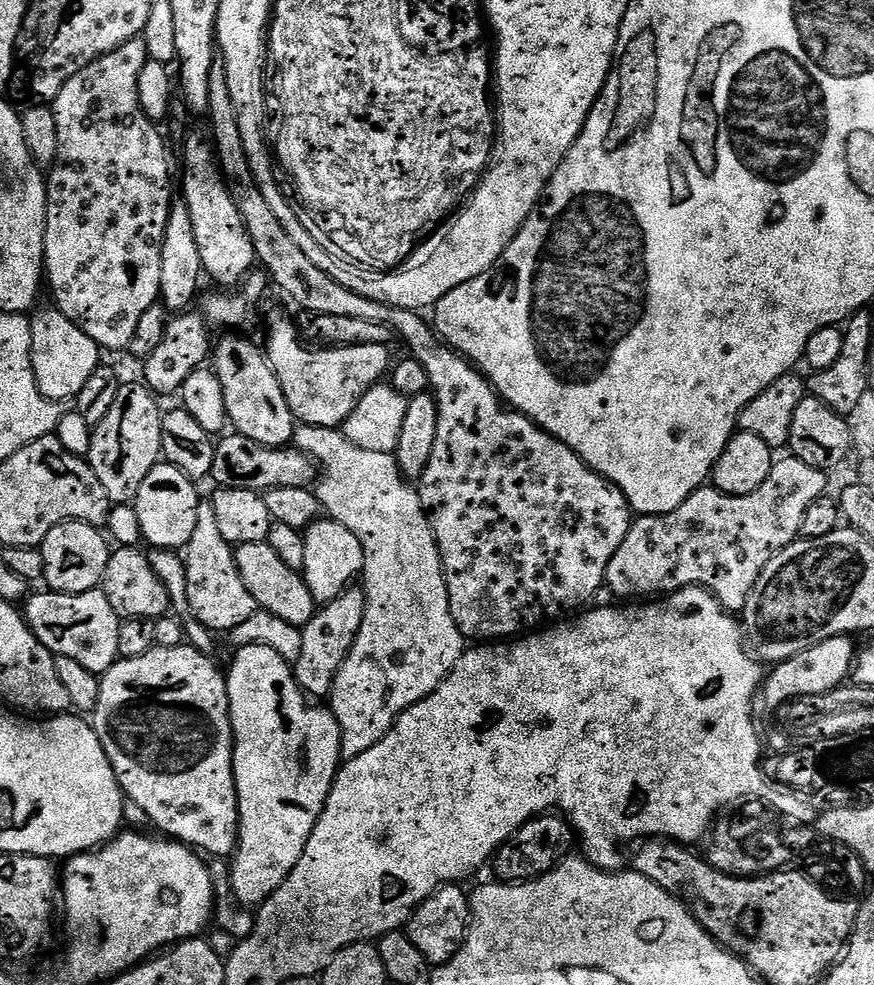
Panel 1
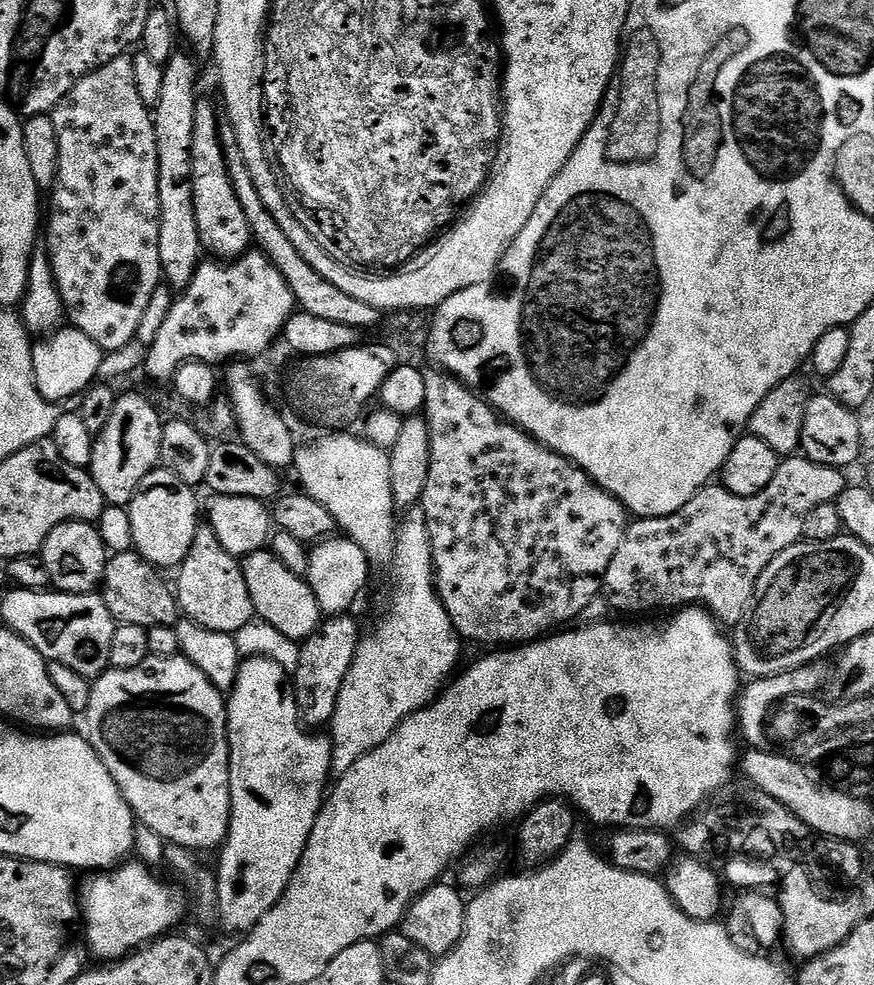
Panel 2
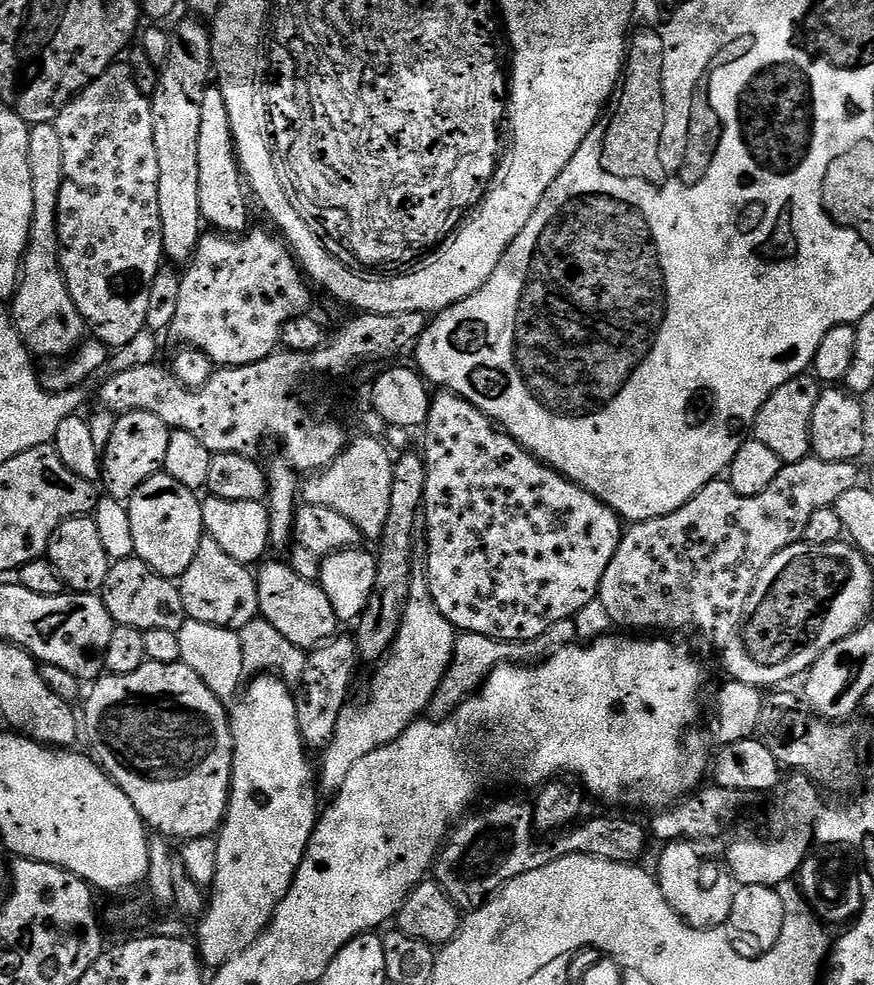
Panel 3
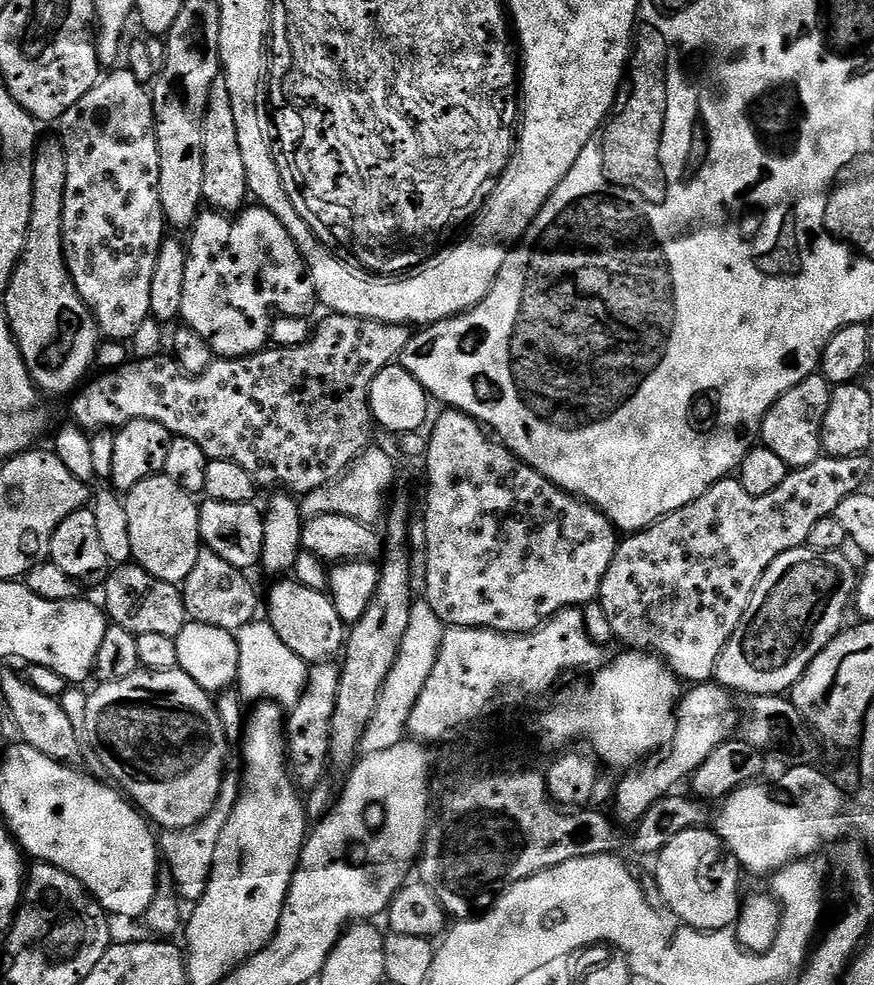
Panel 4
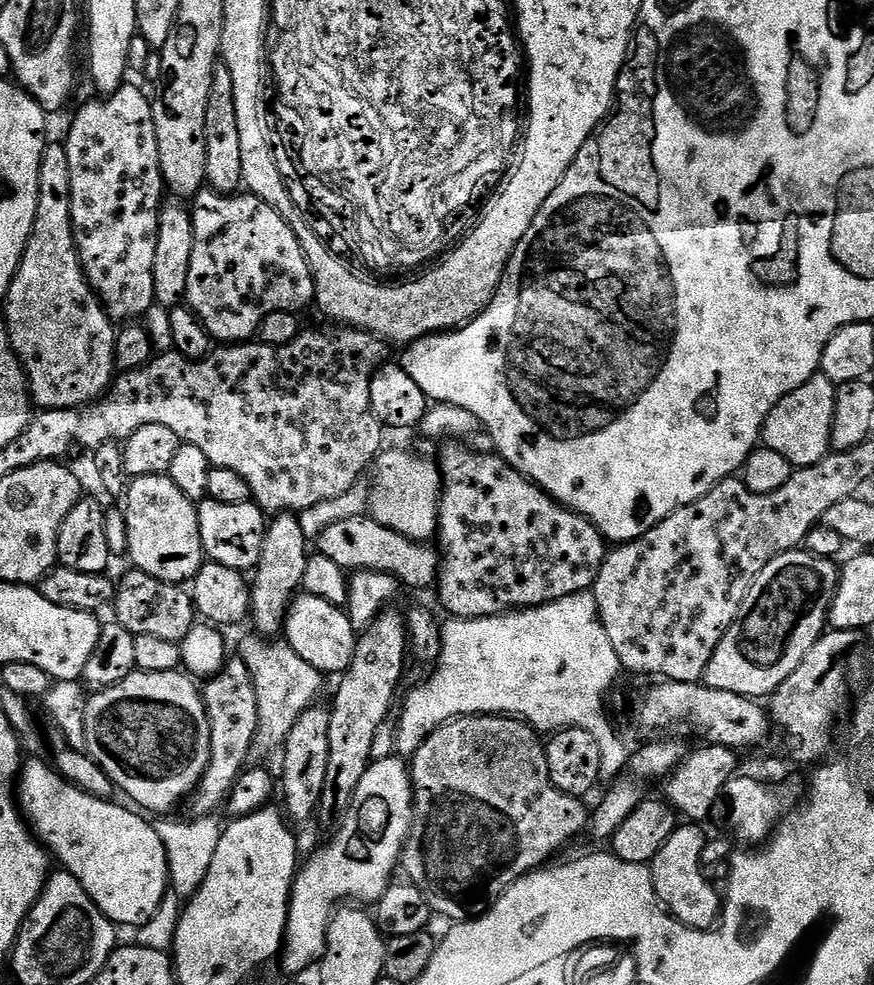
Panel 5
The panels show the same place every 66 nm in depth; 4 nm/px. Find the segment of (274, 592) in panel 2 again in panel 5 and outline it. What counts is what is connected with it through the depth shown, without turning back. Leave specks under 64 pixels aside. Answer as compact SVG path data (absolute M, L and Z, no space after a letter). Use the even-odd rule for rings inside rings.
M300 594L288 605L288 617L284 619L283 639L293 648L302 661L314 666L320 673L343 674L354 658L358 629L352 624L344 608L334 606L322 598Z

